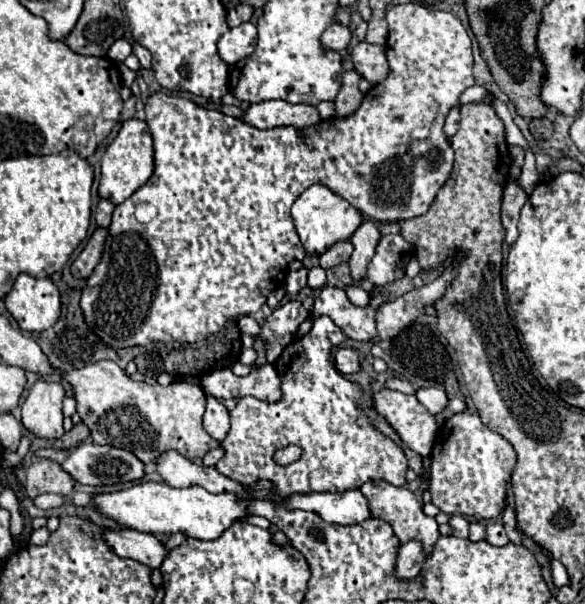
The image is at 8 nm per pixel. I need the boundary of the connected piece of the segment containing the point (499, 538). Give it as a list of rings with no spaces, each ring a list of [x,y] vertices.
[[[489,524],[487,526],[487,542],[493,544],[493,546],[509,544],[509,538],[507,538],[507,532],[505,532],[503,524]]]

